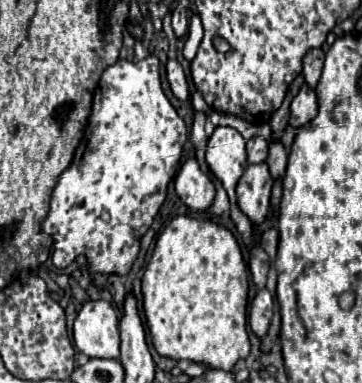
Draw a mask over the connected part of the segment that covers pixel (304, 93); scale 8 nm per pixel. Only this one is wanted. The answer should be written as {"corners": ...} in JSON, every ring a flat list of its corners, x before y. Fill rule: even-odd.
{"corners":[[302,86,300,92,296,94,296,98,290,104,290,120,288,120,288,124,298,130,306,122,310,122,316,116,316,112,318,112,318,106,316,106,314,90,308,90,306,86]]}

